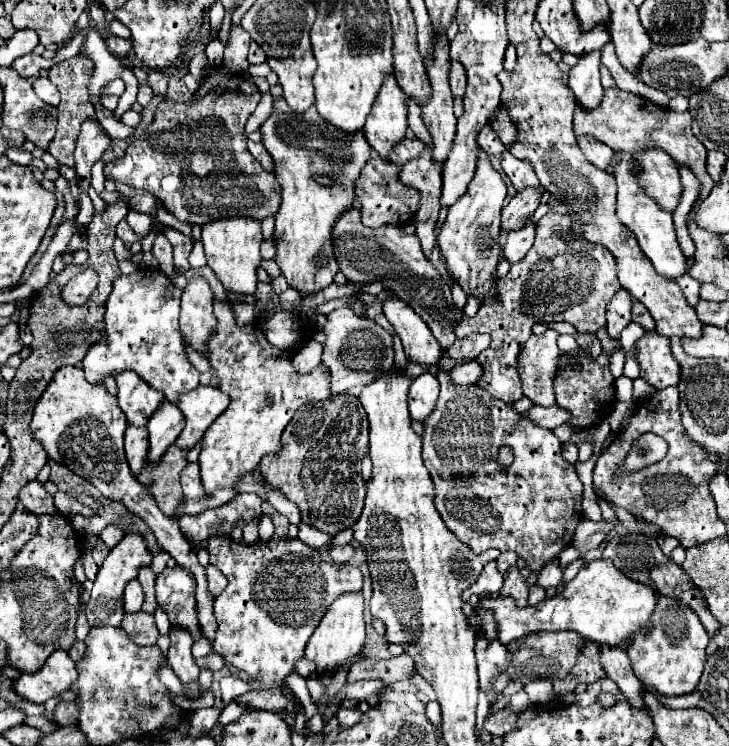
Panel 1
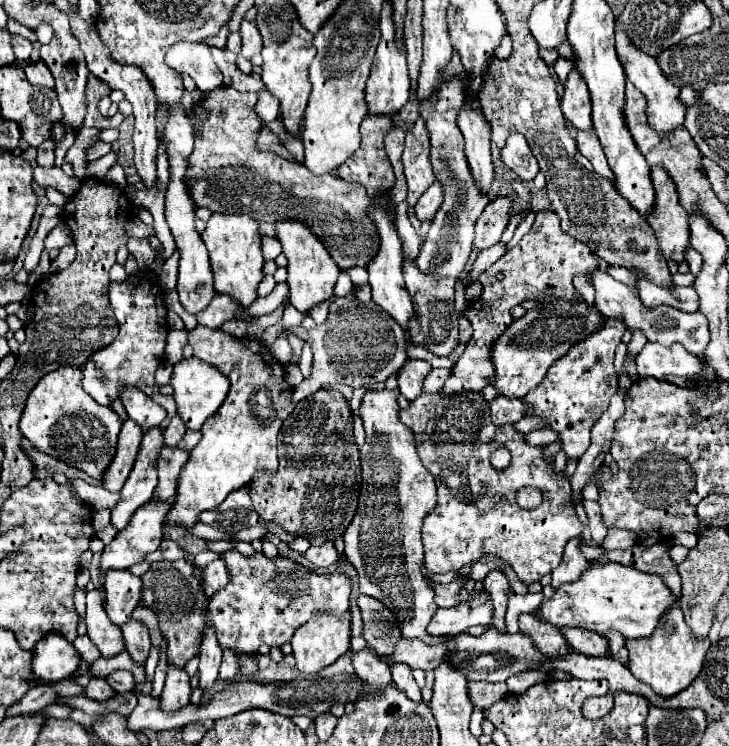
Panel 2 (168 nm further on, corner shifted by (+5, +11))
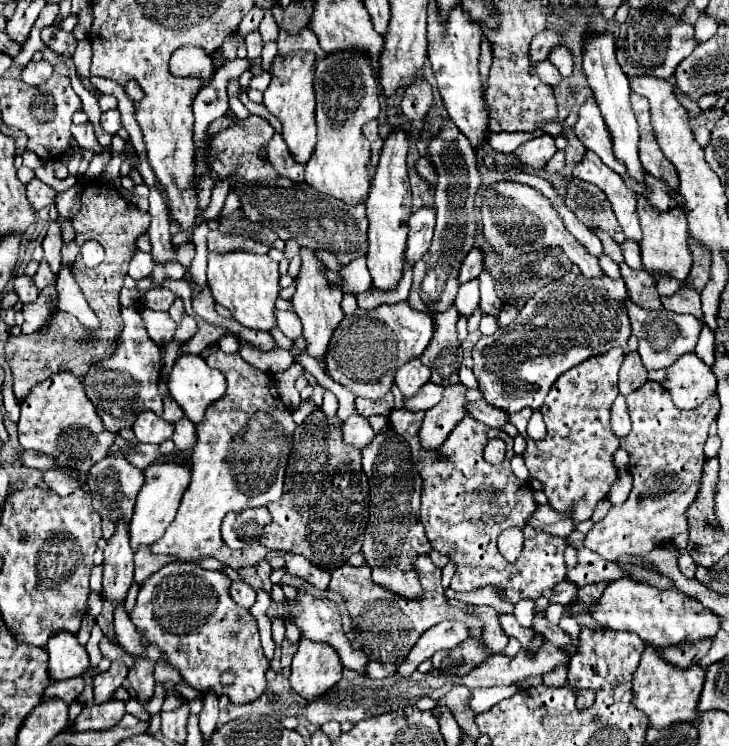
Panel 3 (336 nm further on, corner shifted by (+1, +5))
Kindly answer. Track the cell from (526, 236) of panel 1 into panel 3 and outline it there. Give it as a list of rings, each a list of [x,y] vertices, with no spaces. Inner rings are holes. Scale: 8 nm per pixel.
[[[474,280],[474,282],[462,284],[462,286],[458,288],[458,294],[456,294],[454,306],[456,306],[456,310],[460,312],[460,316],[470,318],[470,314],[472,314],[472,312],[478,308],[478,300],[480,300],[480,292],[478,292],[478,280]]]

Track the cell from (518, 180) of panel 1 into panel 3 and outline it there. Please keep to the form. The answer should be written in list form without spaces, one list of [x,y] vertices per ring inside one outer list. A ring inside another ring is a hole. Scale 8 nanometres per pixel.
[[[542,134],[542,136],[536,136],[528,142],[524,142],[518,150],[516,150],[516,156],[528,164],[528,166],[534,166],[534,168],[542,168],[548,164],[548,160],[558,152],[556,144],[554,144],[554,138],[548,136],[548,134]]]

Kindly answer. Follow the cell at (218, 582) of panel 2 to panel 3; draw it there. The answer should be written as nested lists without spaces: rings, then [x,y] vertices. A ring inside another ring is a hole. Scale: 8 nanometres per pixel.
[[[232,582],[230,586],[230,594],[232,594],[232,600],[244,608],[252,608],[252,604],[256,602],[256,592],[248,586],[248,584],[238,584],[238,582]]]

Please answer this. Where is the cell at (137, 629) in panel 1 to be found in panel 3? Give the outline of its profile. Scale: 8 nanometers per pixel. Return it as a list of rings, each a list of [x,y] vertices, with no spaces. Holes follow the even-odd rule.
[[[136,658],[136,666],[128,674],[128,682],[132,690],[136,692],[138,704],[146,704],[154,694],[154,662],[144,662],[142,658]]]

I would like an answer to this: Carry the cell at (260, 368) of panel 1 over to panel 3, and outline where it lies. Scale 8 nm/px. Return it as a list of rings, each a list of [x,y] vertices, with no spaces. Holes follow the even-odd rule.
[[[214,346],[214,354],[206,362],[226,376],[228,390],[206,410],[204,420],[196,424],[198,440],[192,450],[192,482],[182,496],[176,518],[164,536],[150,546],[154,554],[168,554],[180,562],[198,562],[222,546],[220,524],[228,512],[266,506],[282,496],[292,434],[296,430],[292,412],[284,408],[270,374],[242,360],[234,370],[234,354],[222,352],[218,346]]]

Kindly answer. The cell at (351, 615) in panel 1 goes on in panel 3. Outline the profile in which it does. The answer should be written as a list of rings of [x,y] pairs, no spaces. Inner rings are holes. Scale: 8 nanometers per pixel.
[[[306,638],[300,640],[290,670],[290,688],[306,702],[326,694],[342,678],[342,662],[334,648]]]

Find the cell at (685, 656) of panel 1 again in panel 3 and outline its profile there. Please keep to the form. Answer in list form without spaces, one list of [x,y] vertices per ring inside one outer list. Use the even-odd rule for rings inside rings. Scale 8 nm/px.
[[[648,646],[642,654],[638,670],[634,672],[632,702],[638,710],[642,710],[648,716],[650,728],[656,728],[656,730],[662,730],[674,722],[694,722],[698,698],[704,686],[704,674],[706,672],[702,666],[692,666],[690,670],[678,670],[676,666],[668,666],[668,662],[662,662],[656,650]]]

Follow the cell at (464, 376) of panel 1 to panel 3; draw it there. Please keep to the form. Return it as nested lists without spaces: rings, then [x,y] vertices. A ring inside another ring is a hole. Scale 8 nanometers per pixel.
[[[432,382],[424,384],[412,398],[404,398],[404,408],[418,412],[418,410],[428,410],[432,406],[436,406],[438,400],[442,400],[444,388],[442,386],[434,386]]]

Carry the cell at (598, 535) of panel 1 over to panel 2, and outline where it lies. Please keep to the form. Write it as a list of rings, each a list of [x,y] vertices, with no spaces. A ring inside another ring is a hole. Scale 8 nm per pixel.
[[[574,536],[570,538],[570,542],[566,544],[566,550],[564,550],[564,556],[562,556],[562,562],[560,566],[552,572],[552,586],[558,588],[560,584],[564,582],[570,582],[570,580],[576,580],[580,576],[580,572],[584,572],[590,562],[582,556],[580,552],[580,544],[582,544],[582,538],[580,536]]]

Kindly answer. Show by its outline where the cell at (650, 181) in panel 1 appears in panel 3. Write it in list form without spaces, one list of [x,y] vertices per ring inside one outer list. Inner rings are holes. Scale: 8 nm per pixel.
[[[638,196],[638,216],[640,216],[642,232],[644,232],[644,238],[640,242],[642,268],[654,276],[666,274],[670,278],[684,282],[688,278],[688,272],[692,266],[692,254],[688,250],[688,222],[686,222],[684,210],[662,212],[662,210],[650,206],[646,196]]]

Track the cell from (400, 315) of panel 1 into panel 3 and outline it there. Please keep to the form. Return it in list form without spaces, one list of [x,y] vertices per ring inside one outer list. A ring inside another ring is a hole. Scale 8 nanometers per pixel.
[[[396,126],[390,136],[384,140],[380,162],[376,166],[376,174],[372,178],[370,194],[366,200],[366,214],[370,220],[368,228],[368,270],[374,278],[374,286],[382,290],[396,288],[402,278],[402,250],[406,250],[406,234],[408,234],[408,218],[412,206],[412,194],[408,184],[408,136],[402,126]]]

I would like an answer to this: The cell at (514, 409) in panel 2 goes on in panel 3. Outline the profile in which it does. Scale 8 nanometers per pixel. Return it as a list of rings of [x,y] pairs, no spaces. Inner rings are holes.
[[[482,398],[476,402],[466,402],[464,408],[472,418],[476,418],[478,422],[484,422],[490,428],[498,428],[498,426],[506,424],[506,418],[508,418],[508,414],[504,410],[498,410],[490,404],[486,404]]]

